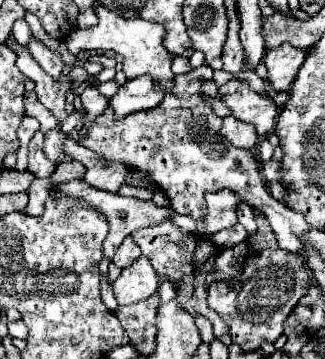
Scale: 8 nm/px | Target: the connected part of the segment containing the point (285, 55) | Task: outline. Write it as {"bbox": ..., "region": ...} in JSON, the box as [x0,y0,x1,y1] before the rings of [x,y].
{"bbox":[262,44,306,92],"region":[[[282,44],[280,48],[274,48],[264,56],[262,62],[268,68],[270,82],[272,82],[272,88],[276,92],[288,90],[292,86],[304,58],[306,58],[306,52],[296,50],[290,44]]]}

